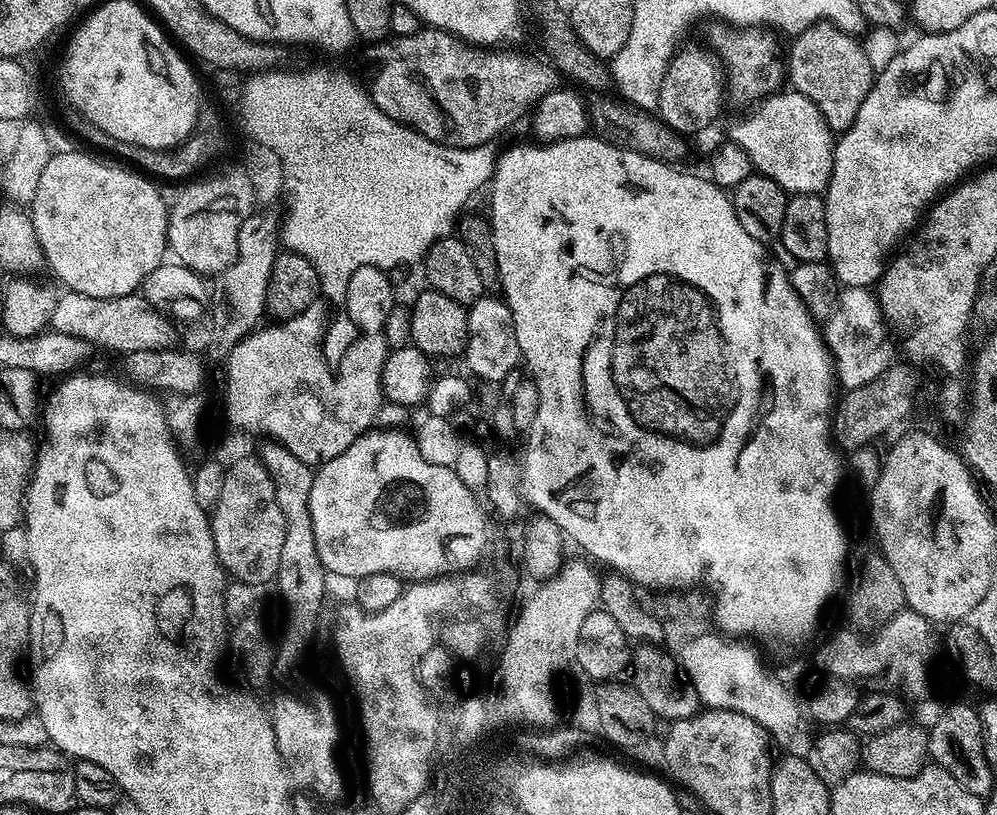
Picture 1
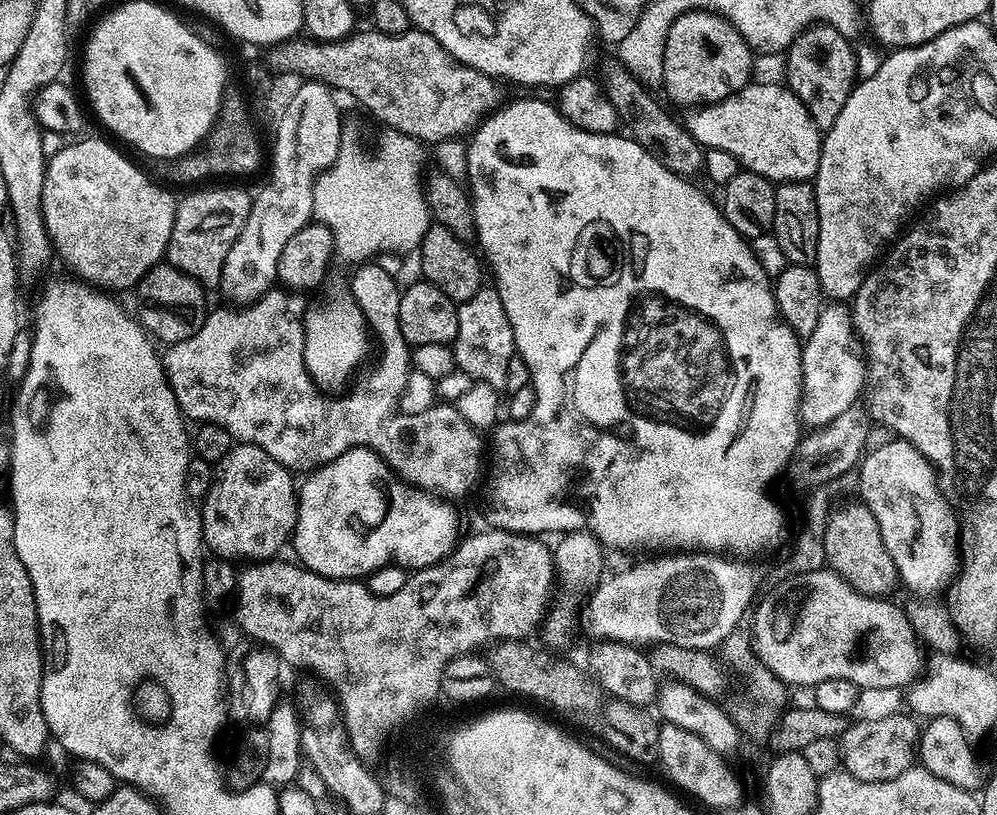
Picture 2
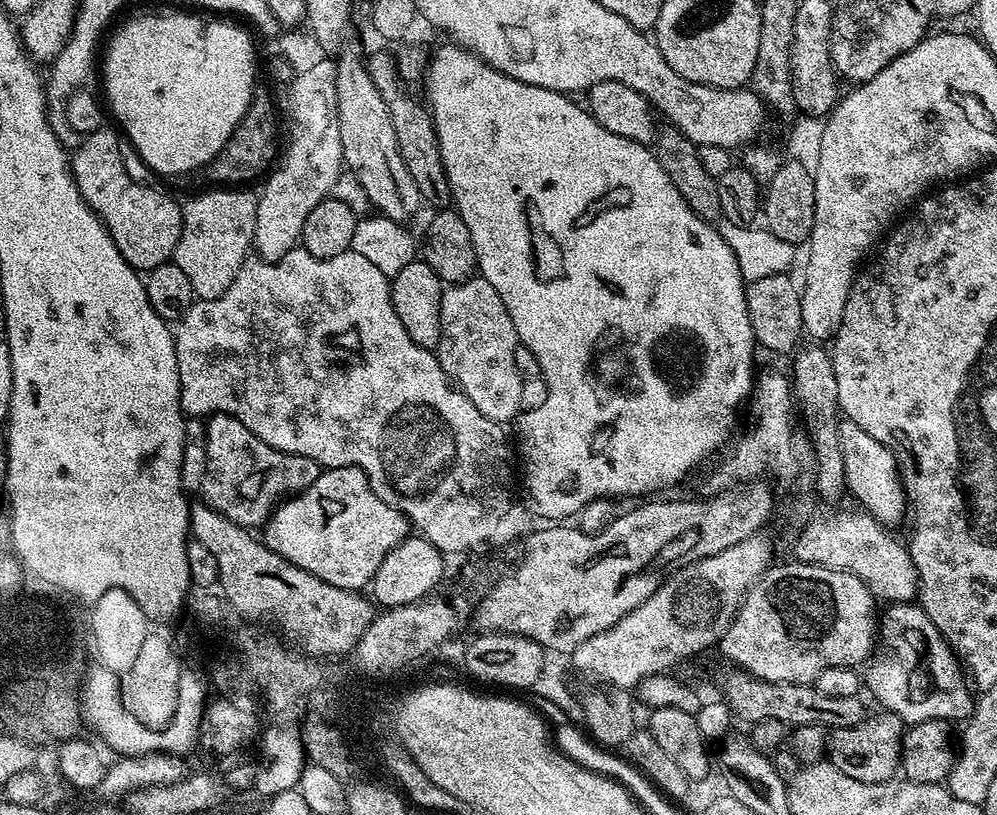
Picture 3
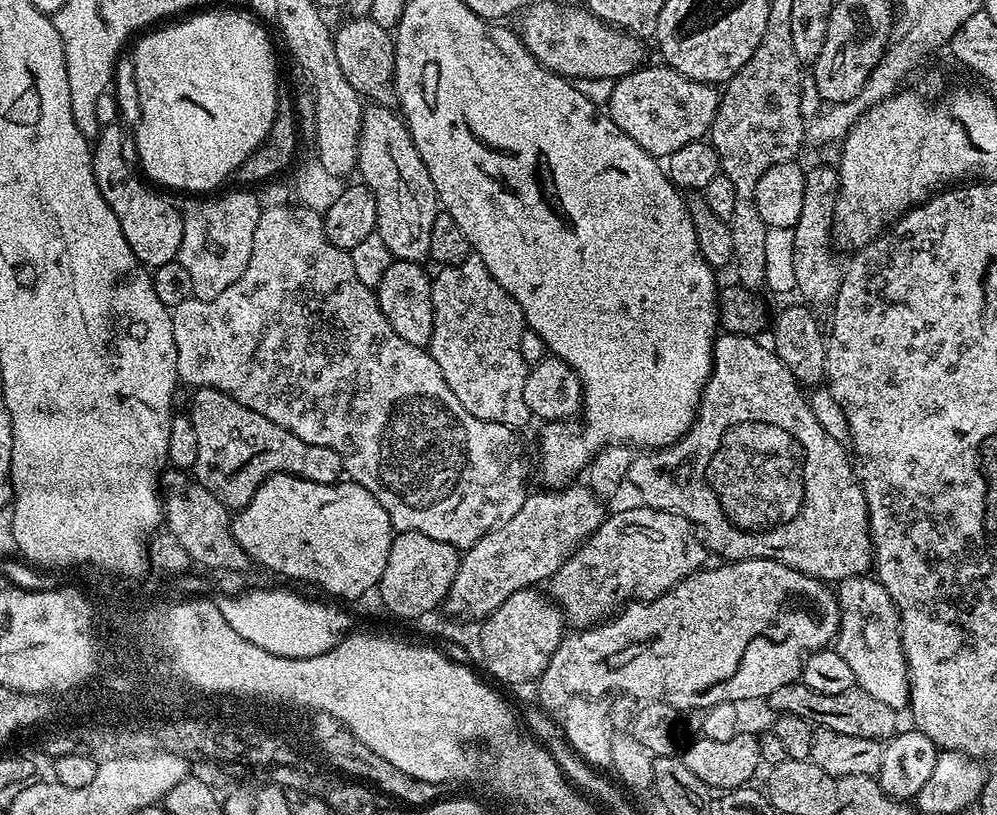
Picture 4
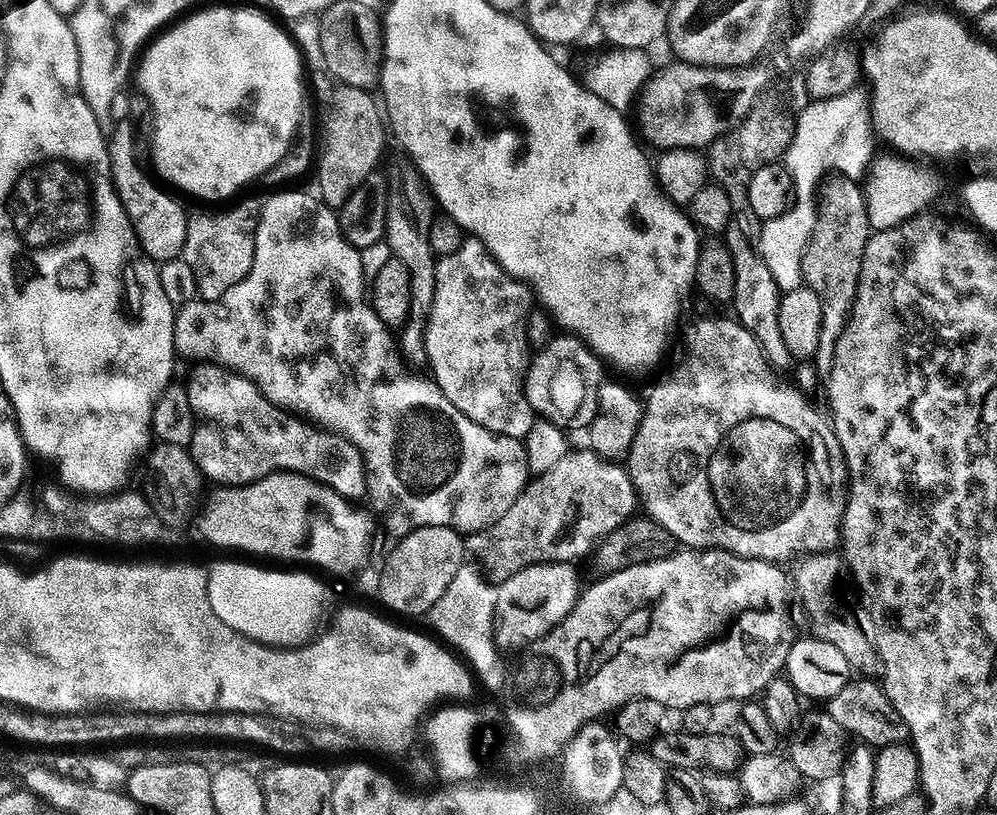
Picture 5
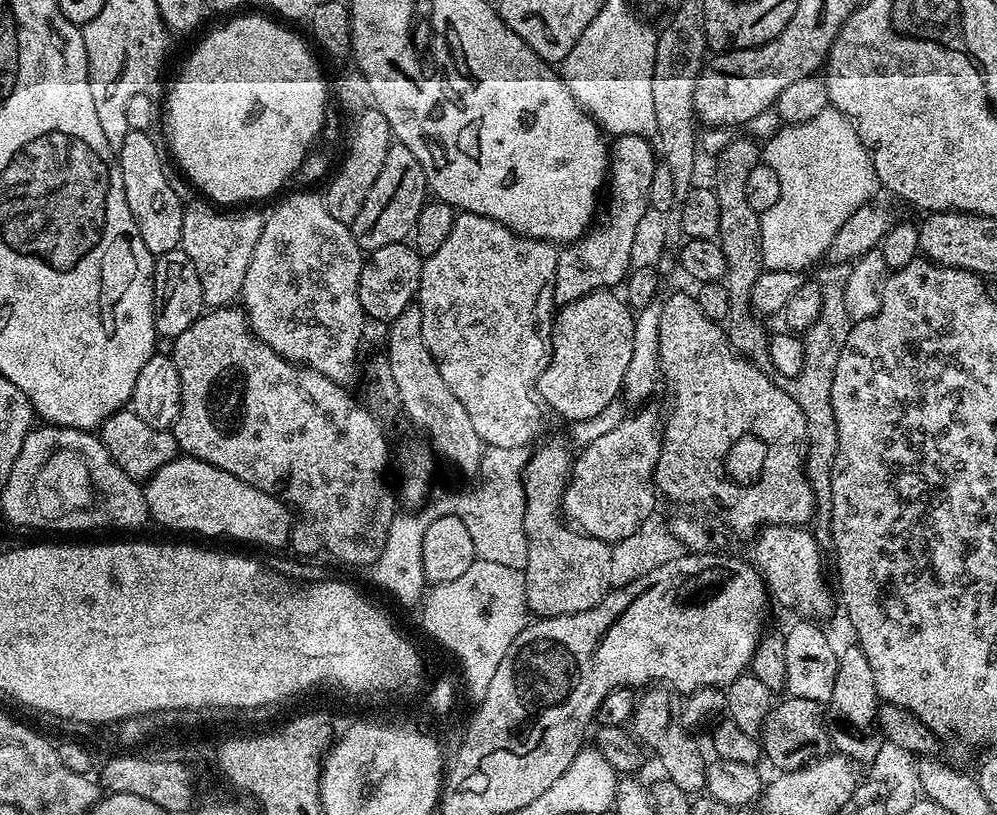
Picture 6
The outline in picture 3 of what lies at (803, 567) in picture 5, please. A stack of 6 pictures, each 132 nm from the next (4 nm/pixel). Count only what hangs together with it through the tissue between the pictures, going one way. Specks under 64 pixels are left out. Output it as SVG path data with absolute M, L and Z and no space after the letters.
M916 602L888 604L885 609L878 620L878 640L885 652L881 651L867 665L867 691L869 688L876 695L883 711L893 712L908 726L927 720L967 721L974 707L973 689L962 675L962 665L942 638L938 626L930 622Z

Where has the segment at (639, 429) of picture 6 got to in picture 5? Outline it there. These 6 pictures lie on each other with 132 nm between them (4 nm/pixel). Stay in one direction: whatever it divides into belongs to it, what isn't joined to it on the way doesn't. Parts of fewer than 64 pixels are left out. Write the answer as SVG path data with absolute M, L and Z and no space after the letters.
M584 446L577 452L568 450L550 469L533 475L522 494L518 494L518 502L514 502L514 506L510 506L510 510L506 510L506 514L496 521L492 532L496 542L492 548L497 558L504 563L505 573L508 574L531 564L580 562L595 544L596 547L603 545L612 533L621 531L637 515L636 508L638 512L636 488L623 463L600 456Z

